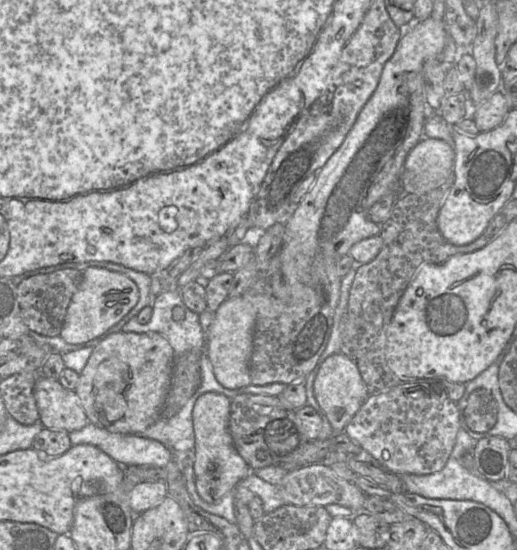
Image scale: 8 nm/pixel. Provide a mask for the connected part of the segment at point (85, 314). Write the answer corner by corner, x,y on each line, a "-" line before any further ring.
87,268
83,271
82,281
68,306
59,336
69,344
93,340
122,320
138,300
138,287
129,277
104,268

